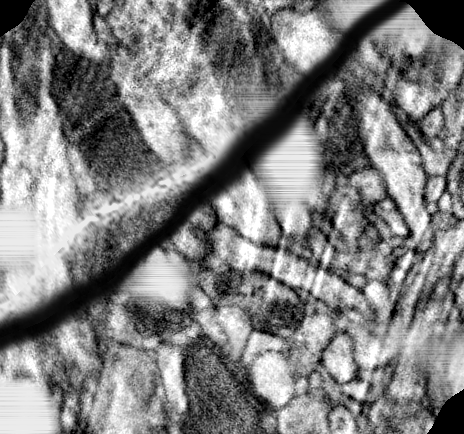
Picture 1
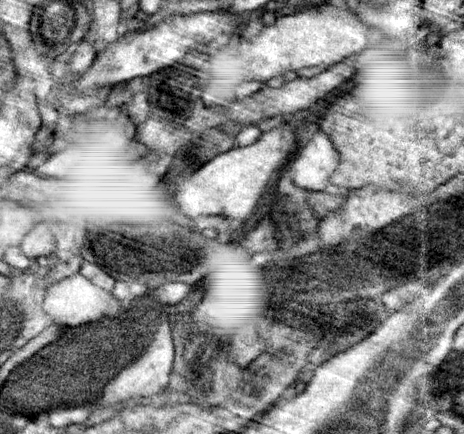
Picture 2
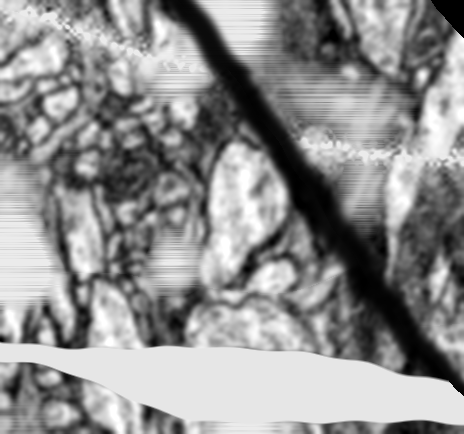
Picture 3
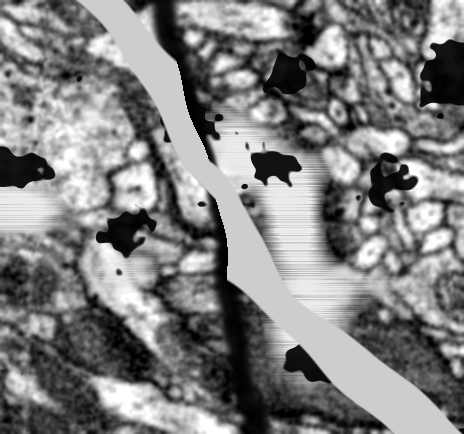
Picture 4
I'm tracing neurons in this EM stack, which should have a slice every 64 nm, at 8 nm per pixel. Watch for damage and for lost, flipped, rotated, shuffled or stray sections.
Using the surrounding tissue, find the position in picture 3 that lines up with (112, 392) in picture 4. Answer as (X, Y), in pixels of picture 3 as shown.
(403, 209)

